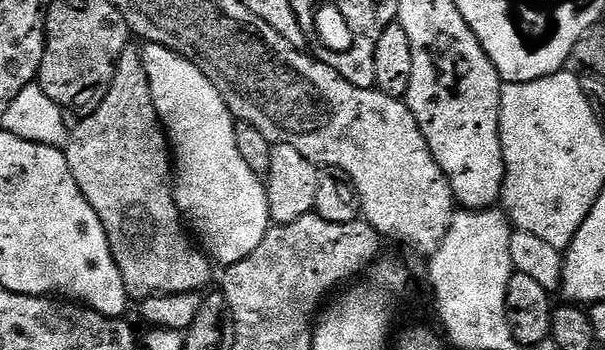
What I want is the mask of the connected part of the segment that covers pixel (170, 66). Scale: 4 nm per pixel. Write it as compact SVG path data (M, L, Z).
M146 43L140 49L143 70L147 72L147 82L151 90L151 98L155 102L157 117L165 135L169 137L173 166L173 200L181 211L182 221L191 229L196 243L200 245L210 261L221 266L228 266L247 258L259 242L269 232L269 194L262 177L251 174L247 162L235 147L235 117L229 111L227 102L215 90L211 78L199 70L187 58L172 52L162 44Z

